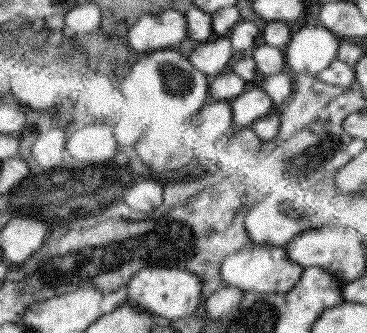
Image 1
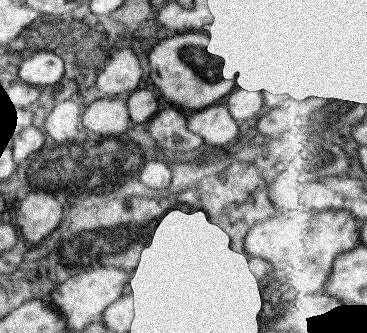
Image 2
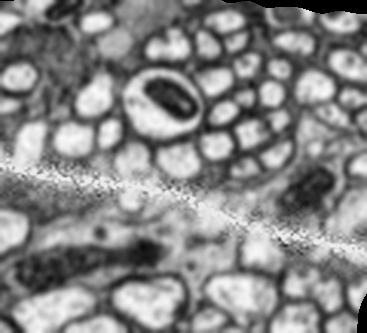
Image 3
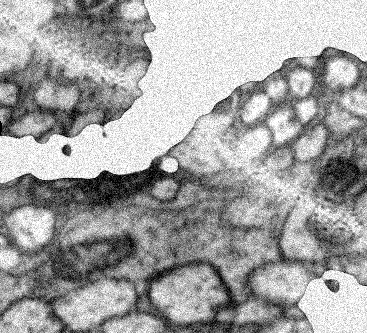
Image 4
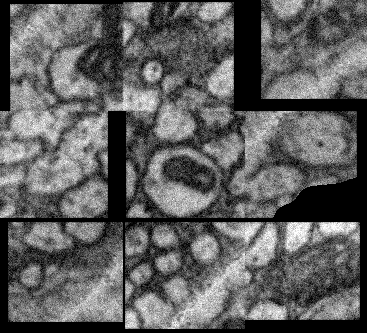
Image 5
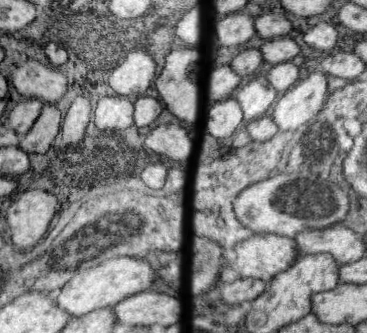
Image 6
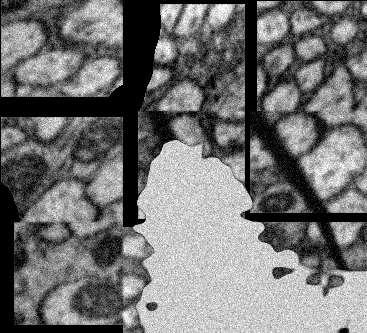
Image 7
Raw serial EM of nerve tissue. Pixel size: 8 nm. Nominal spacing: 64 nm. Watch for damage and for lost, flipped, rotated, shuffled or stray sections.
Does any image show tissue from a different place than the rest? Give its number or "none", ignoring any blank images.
none

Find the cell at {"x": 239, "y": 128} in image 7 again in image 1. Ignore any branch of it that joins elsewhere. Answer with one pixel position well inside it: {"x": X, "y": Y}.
{"x": 200, "y": 30}

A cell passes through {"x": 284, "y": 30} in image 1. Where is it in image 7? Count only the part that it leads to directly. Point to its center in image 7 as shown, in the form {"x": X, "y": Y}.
{"x": 304, "y": 21}

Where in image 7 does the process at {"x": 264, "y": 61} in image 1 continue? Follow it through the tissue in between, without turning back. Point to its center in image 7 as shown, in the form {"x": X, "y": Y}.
{"x": 311, "y": 48}

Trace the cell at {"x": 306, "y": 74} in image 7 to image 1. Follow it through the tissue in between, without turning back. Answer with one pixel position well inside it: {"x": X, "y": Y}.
{"x": 278, "y": 87}

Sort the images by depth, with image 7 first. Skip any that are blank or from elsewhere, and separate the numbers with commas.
7, 6, 5, 4, 3, 2, 1

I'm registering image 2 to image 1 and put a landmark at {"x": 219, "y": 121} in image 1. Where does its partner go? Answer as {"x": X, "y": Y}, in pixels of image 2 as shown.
{"x": 244, "y": 107}

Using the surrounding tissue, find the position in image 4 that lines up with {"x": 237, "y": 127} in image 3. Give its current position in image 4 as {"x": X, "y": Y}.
{"x": 268, "y": 123}

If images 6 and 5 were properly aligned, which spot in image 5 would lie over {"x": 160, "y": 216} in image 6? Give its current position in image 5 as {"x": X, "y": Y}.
{"x": 37, "y": 315}

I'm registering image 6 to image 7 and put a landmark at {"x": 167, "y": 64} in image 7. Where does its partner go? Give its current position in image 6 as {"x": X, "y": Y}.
{"x": 20, "y": 170}

